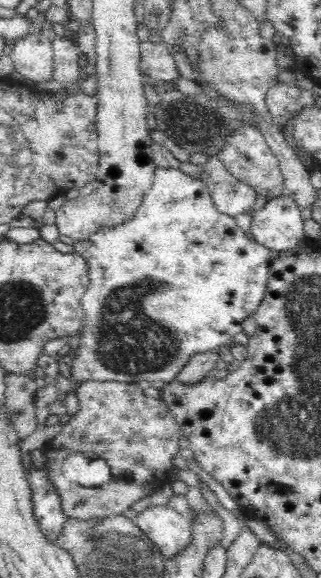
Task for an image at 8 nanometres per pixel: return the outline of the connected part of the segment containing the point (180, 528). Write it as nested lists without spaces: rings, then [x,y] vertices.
[[[154,506],[144,510],[135,520],[137,526],[150,538],[152,543],[159,549],[164,561],[179,556],[183,550],[189,548],[193,542],[193,524],[183,515],[177,513],[169,506]]]

